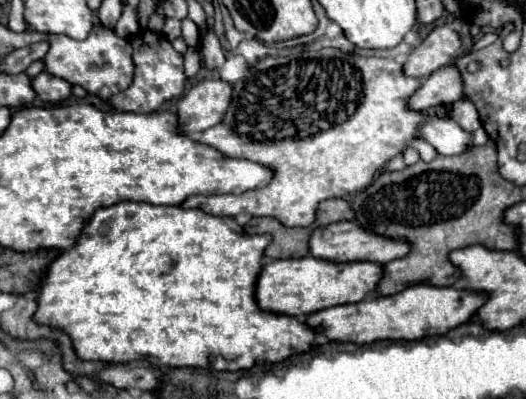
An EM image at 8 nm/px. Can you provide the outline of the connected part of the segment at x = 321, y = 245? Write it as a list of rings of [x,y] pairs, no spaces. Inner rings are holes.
[[[342,221],[342,223],[318,227],[310,235],[310,255],[316,257],[316,259],[332,261],[332,263],[370,261],[370,263],[384,265],[384,263],[388,263],[392,259],[404,257],[408,251],[410,251],[410,245],[406,245],[406,241],[394,241],[394,239],[388,239],[388,237],[380,237],[380,235],[368,233],[366,229],[362,229],[354,221]]]

